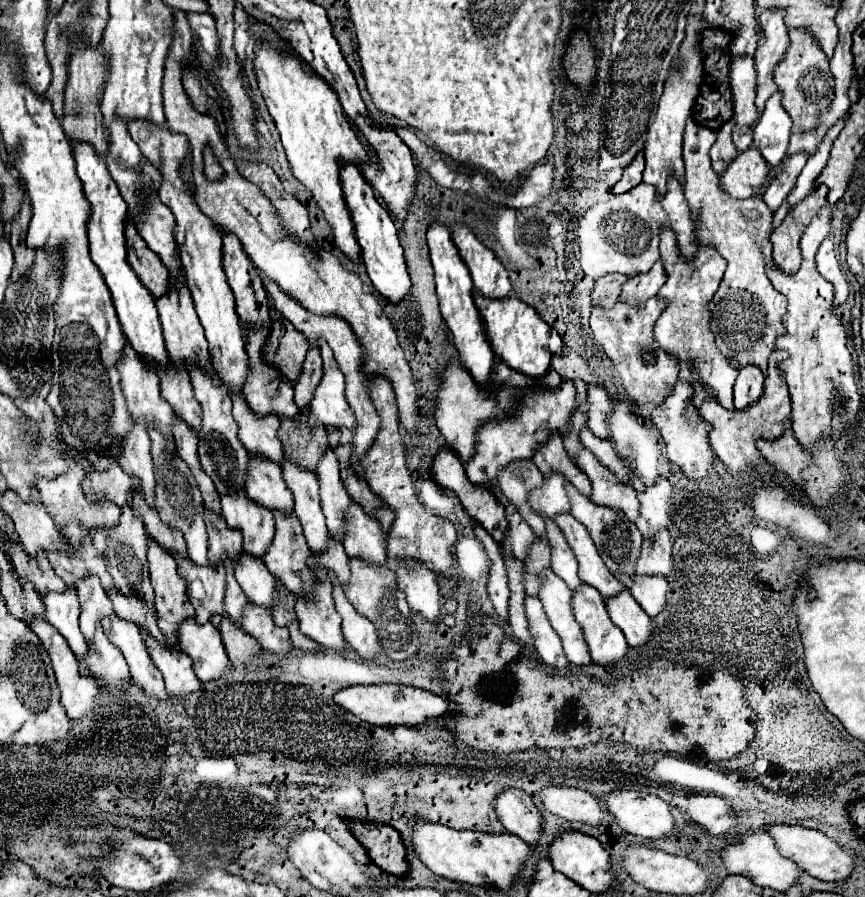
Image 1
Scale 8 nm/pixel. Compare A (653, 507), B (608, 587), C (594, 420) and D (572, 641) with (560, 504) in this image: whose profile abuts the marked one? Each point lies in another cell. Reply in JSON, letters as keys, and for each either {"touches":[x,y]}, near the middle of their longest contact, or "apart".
{"A":"apart","B":{"touches":[559,513]},"C":"apart","D":"apart"}

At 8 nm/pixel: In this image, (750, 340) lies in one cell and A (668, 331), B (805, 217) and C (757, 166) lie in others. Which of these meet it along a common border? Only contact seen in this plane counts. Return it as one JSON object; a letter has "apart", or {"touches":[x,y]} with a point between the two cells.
{"A":{"touches":[712,298]},"B":{"touches":[771,249]},"C":{"touches":[728,194]}}

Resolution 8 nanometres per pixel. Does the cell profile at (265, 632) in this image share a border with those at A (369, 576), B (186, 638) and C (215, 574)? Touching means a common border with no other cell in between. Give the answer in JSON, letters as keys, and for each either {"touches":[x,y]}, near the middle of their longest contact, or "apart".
{"A":"apart","B":"apart","C":"apart"}

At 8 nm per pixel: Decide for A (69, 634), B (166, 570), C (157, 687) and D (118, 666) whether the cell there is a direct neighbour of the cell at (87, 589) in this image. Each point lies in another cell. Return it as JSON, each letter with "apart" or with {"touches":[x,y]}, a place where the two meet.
{"A":{"touches":[79,614]},"B":"apart","C":{"touches":[104,616]},"D":{"touches":[93,633]}}

